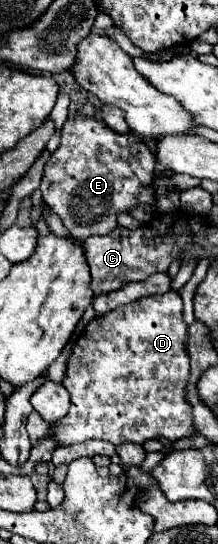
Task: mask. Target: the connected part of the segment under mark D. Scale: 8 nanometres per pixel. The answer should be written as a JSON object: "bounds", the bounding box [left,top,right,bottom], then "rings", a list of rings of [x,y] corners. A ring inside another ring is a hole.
{"bounds":[52,290,196,446],"rings":[[[172,290],[158,298],[142,298],[130,306],[94,318],[86,332],[74,342],[72,356],[62,381],[70,393],[70,410],[64,418],[52,424],[56,446],[70,446],[92,438],[112,442],[114,446],[132,442],[144,444],[146,440],[164,438],[176,442],[196,434],[192,422],[192,404],[186,400],[186,386],[190,378],[190,358],[186,352],[188,326],[182,320],[182,298]]]}

